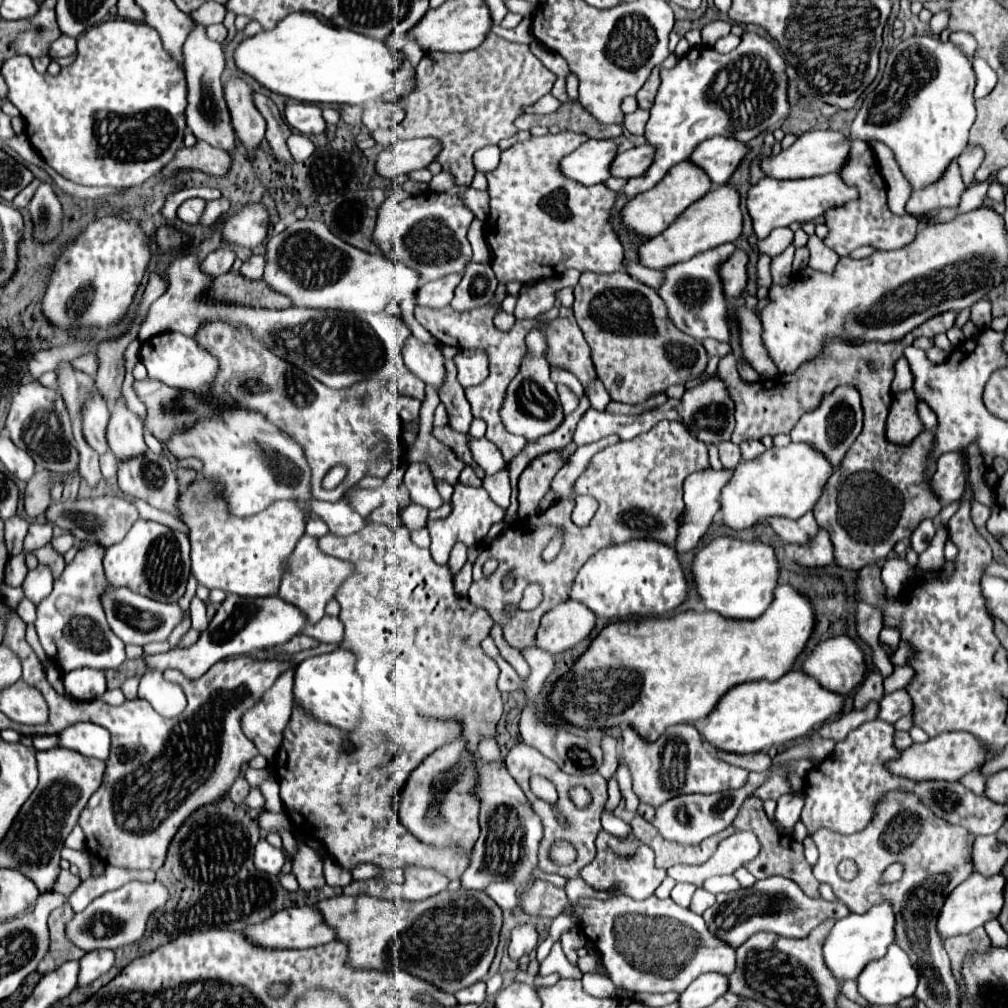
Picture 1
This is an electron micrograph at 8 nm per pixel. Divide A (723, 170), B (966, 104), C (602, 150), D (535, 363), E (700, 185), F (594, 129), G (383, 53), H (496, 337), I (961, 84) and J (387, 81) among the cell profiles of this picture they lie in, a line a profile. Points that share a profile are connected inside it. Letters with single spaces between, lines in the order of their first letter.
A
B I
C
D
E
F
G J
H

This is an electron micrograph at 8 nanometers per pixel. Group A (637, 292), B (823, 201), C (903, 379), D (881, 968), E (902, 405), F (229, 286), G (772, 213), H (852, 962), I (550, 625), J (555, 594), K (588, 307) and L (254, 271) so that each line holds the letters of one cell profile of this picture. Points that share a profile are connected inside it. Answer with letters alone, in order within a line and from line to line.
A K
B G
C
D
E
F
H
I
J
L

